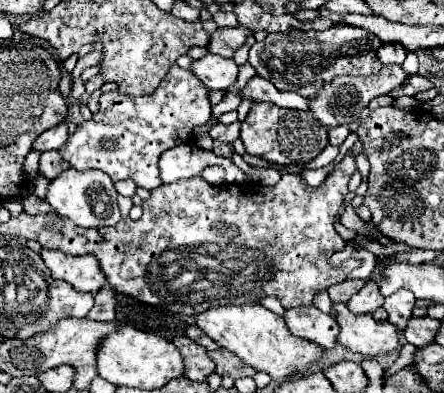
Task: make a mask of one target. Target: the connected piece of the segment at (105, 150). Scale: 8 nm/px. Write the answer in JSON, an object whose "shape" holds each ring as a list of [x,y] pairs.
{"shape":[[[173,65],[163,83],[159,85],[159,89],[155,91],[155,95],[151,97],[129,97],[119,91],[103,93],[99,97],[99,111],[89,121],[85,121],[85,127],[79,127],[73,135],[69,135],[67,143],[59,149],[59,155],[77,171],[101,169],[111,177],[113,183],[121,179],[131,179],[135,181],[137,187],[151,191],[163,185],[163,181],[159,179],[159,165],[157,165],[161,153],[165,153],[173,145],[189,143],[193,129],[205,125],[209,119],[211,119],[209,89],[201,85],[201,81],[193,73]]]}

